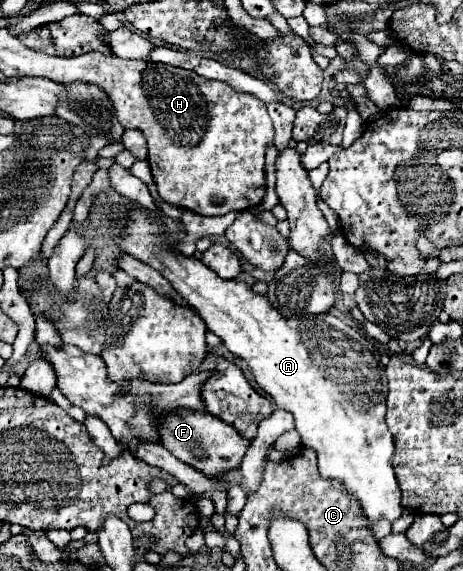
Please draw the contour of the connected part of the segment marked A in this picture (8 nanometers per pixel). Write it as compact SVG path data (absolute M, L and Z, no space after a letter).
M136 210L128 214L128 224L116 230L118 234L116 244L122 246L126 254L158 270L172 284L172 288L182 298L186 298L188 304L192 304L192 308L206 322L208 330L220 336L220 340L232 354L248 362L260 388L266 390L278 406L292 412L296 420L296 430L302 440L300 444L304 448L312 448L318 454L318 470L322 478L340 482L344 490L360 502L362 512L368 518L372 520L384 518L390 522L400 518L404 508L400 504L400 488L396 482L396 474L390 466L394 454L394 442L384 422L388 380L384 366L380 362L376 340L370 338L364 332L364 328L352 326L350 322L344 322L334 314L316 314L316 316L304 314L296 318L280 316L268 304L268 298L254 294L246 282L224 280L212 268L204 266L200 260L174 252L170 246L164 244L162 238L164 232L166 230L162 224L150 222L150 218L144 212Z

